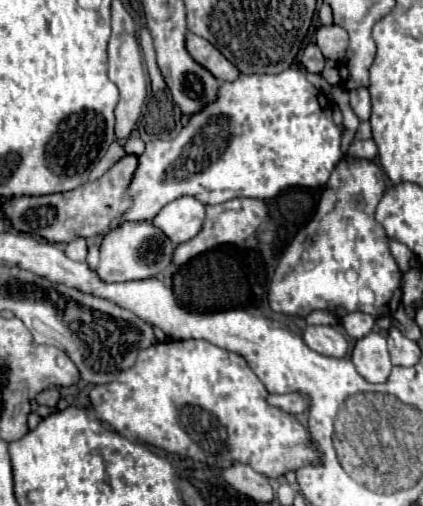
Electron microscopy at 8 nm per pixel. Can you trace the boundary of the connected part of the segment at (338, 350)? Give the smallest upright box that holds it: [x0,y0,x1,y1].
[303,326,347,358]

